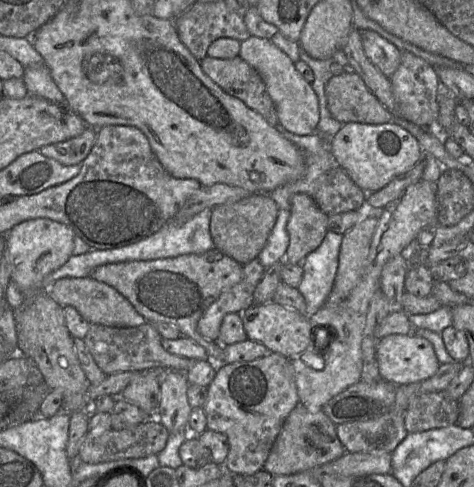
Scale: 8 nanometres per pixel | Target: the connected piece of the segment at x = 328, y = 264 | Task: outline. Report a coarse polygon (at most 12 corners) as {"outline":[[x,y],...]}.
{"outline":[[328,230],[302,261],[306,314],[321,309],[338,268],[343,234]]}

